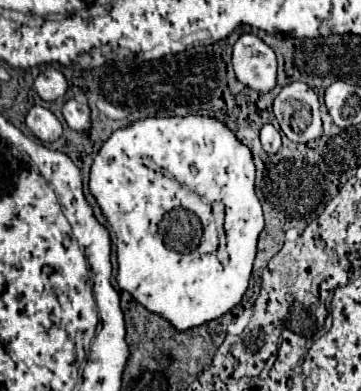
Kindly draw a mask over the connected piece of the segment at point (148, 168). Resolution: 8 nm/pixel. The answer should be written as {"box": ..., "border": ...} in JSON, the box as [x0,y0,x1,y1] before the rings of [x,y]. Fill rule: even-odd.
{"box":[88,115,264,331],"border":[[[200,115],[170,119],[148,117],[118,129],[94,157],[88,185],[116,233],[116,279],[122,291],[128,291],[152,313],[168,319],[178,331],[218,319],[238,305],[248,289],[258,235],[264,229],[264,215],[254,191],[252,153],[236,141],[224,123]],[[220,155],[222,177],[216,173]]]}

